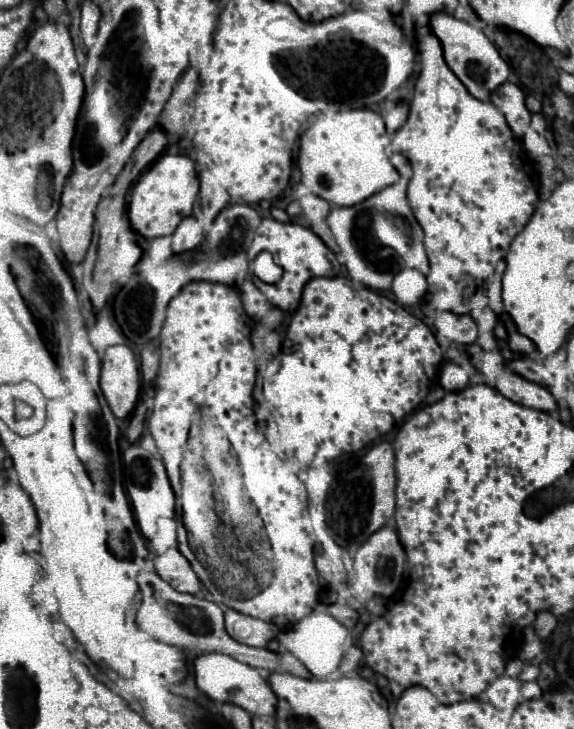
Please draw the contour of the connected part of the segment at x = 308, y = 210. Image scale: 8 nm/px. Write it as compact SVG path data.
M314 194L302 196L298 202L300 202L300 206L302 206L304 218L308 220L310 228L322 238L322 242L324 242L330 250L338 252L338 244L336 244L336 240L334 240L334 236L332 236L332 232L330 232L330 228L328 228L328 224L326 224L326 216L328 216L328 212L330 212L330 204L324 202L324 198L314 196Z

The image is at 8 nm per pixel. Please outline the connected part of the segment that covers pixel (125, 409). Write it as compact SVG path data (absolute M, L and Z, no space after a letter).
M110 346L102 358L102 392L118 420L126 420L138 400L140 372L134 352L128 346Z

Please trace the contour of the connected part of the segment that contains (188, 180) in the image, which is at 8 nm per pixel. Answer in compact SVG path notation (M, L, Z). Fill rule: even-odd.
M162 154L134 184L130 198L128 198L128 216L132 222L132 228L140 232L146 238L158 238L158 236L170 236L176 226L192 214L194 200L198 196L200 182L194 160L188 156L174 156L174 154Z

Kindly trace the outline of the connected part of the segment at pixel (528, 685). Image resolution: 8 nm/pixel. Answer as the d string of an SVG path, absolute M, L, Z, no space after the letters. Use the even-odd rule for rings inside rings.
M535 681L522 682L522 696L524 696L524 700L518 706L521 706L526 700L540 698L543 693L543 690Z

